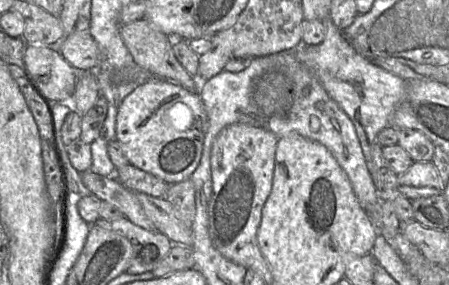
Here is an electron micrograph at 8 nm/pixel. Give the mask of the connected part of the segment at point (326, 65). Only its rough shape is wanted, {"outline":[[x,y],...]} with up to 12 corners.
{"outline":[[326,18],[298,60],[370,146],[390,126],[407,80],[359,55]]}

